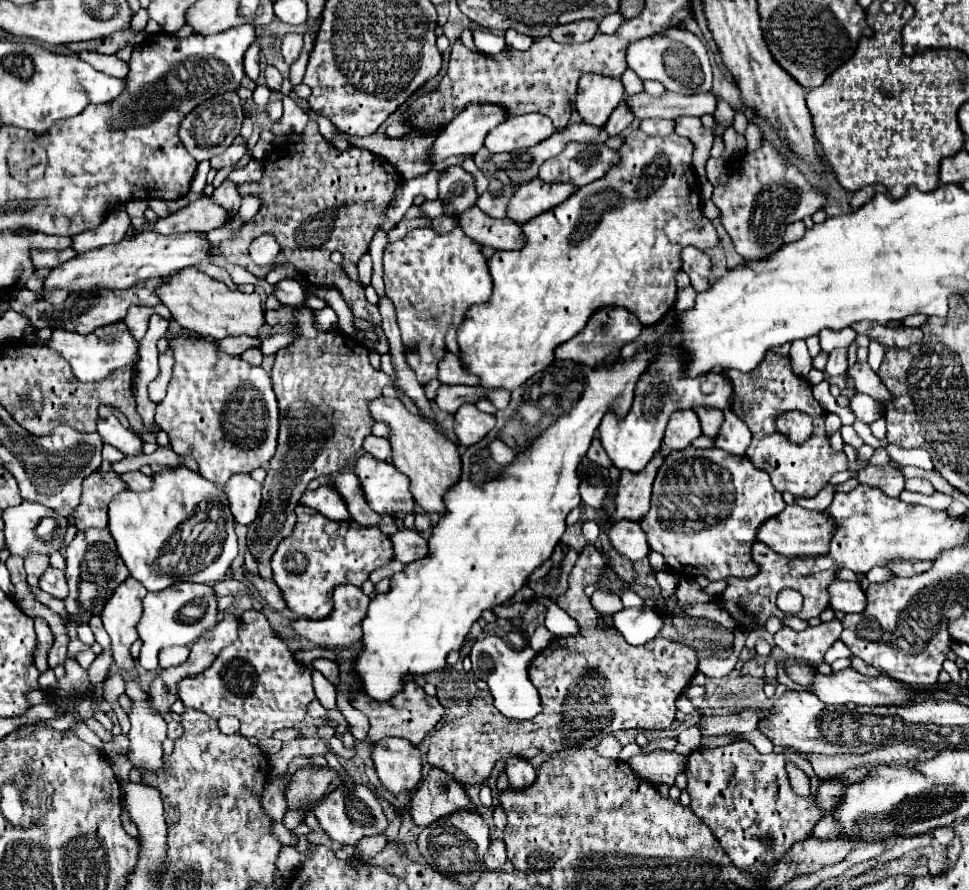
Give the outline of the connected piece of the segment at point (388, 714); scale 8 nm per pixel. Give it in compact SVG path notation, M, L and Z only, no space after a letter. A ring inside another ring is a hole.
M408 680L402 688L402 692L398 692L392 700L378 704L372 698L368 698L364 692L352 692L352 706L358 708L360 712L364 712L370 720L370 732L368 732L368 742L378 742L386 736L400 736L410 740L414 746L418 746L424 736L442 720L444 716L444 708L438 702L438 698L428 696L416 682Z

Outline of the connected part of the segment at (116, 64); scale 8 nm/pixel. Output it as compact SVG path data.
M80 52L78 54L84 62L88 62L92 68L96 68L98 72L104 72L108 76L114 78L126 78L128 74L128 62L120 62L118 56L104 56L104 54L94 54L94 52Z

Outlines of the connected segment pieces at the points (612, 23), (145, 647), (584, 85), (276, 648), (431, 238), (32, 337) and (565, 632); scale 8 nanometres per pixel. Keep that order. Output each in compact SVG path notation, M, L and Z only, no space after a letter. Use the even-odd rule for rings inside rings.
M614 12L612 16L606 16L604 20L600 20L600 32L602 34L614 34L626 20L622 18L622 12Z
M176 582L164 592L148 592L144 598L144 614L138 624L142 644L138 662L146 670L158 668L158 652L166 646L190 646L218 622L218 596L208 584Z
M586 72L578 80L578 94L576 94L576 108L588 124L604 126L616 104L626 96L624 84L610 76L600 76L594 72Z
M248 610L242 614L242 620L244 620L244 626L240 628L236 642L224 648L208 670L204 670L202 674L184 678L178 684L178 696L184 702L184 706L196 708L212 716L214 720L218 720L220 716L236 716L242 724L240 726L242 736L262 740L262 738L270 738L280 728L296 728L304 720L308 712L308 704L316 698L312 688L312 670L304 664L294 662L292 652L288 650L284 640L274 638L272 628L264 614Z
M456 226L450 234L436 234L432 228L418 228L408 232L406 238L390 242L384 252L384 284L386 284L386 296L396 306L398 326L402 332L402 342L406 346L404 358L410 370L416 374L420 384L426 384L438 376L438 364L444 358L444 336L450 330L450 326L460 328L464 322L464 314L472 304L488 302L492 294L492 278L488 272L486 258L480 252L480 246L466 238L464 232ZM414 342L414 348L408 348L408 344Z
M124 322L96 328L96 332L90 332L90 334L78 334L78 332L56 328L56 330L52 330L52 336L48 342L40 342L36 334L24 334L22 340L26 340L28 344L44 344L44 346L50 346L52 350L56 350L60 356L64 356L72 364L72 372L80 382L104 380L110 372L138 360L138 342L132 338L132 334L128 332Z
M547 598L535 599L542 603L546 610L546 628L556 636L556 638L564 638L564 636L578 636L580 634L580 626L576 624L576 620L572 620L568 614L564 614L554 602Z

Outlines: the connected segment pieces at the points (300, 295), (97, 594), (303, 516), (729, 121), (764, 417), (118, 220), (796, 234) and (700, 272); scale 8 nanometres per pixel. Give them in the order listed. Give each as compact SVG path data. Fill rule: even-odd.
M292 278L280 280L280 282L276 284L274 294L276 294L276 298L280 300L280 304L284 304L284 306L296 308L296 306L302 306L302 304L306 302L306 292L304 292L302 284L296 282L296 280L292 280Z
M88 530L88 532L78 532L76 538L72 540L72 544L66 548L64 552L66 558L66 580L68 580L68 596L62 600L66 606L68 616L62 618L66 632L70 638L76 638L76 628L82 622L88 622L90 616L100 616L100 608L104 608L104 604L108 602L108 596L112 596L112 592L118 588L118 584L122 584L128 578L128 568L124 566L116 544L110 536L110 532L104 530Z
M304 504L296 506L296 516L298 522L292 534L278 544L272 556L274 582L280 586L288 608L296 616L324 620L334 608L334 588L340 584L362 586L372 570L392 560L392 544L378 528L364 528L354 520L334 522Z
M720 100L720 104L716 106L714 118L720 120L720 124L724 124L724 128L732 128L734 124L734 110L730 108L730 104L726 100Z
M768 352L764 360L760 362L760 368L754 368L752 372L740 372L740 370L728 370L726 376L732 380L734 386L734 400L732 400L732 412L744 420L744 424L752 432L752 444L748 448L748 460L768 472L772 486L778 492L790 492L794 498L814 498L818 490L836 474L848 468L846 454L834 452L830 448L830 442L826 438L824 430L824 416L826 412L820 408L820 404L812 398L812 386L796 376L792 372L788 356ZM786 410L802 410L808 412L814 420L814 432L808 442L804 444L792 444L784 434L780 434L774 426L774 420L778 414Z
M118 206L104 218L100 226L86 230L82 234L76 234L72 248L76 252L88 252L94 248L116 244L126 236L128 228L130 228L130 216L122 206Z
M802 222L790 224L788 230L786 230L786 234L784 234L784 242L796 242L796 240L800 240L804 236L804 232L806 232L806 228L804 228Z
M684 248L682 252L682 264L684 272L690 276L692 286L696 292L704 292L710 288L710 272L712 272L712 260L698 248Z

